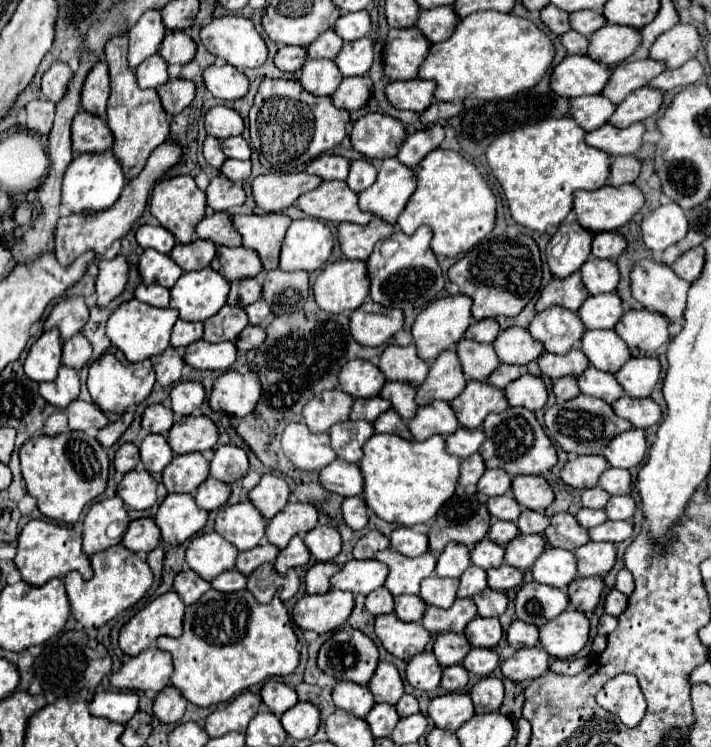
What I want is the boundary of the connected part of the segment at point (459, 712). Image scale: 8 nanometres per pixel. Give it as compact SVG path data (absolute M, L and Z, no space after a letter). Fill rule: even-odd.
M444 693L430 701L428 715L436 727L458 731L458 727L474 715L474 705L466 693Z

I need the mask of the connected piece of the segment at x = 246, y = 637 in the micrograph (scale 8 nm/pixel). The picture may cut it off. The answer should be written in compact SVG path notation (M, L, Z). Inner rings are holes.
M216 589L206 591L196 603L186 607L184 613L184 633L182 637L160 637L156 639L156 645L172 655L174 661L174 673L170 679L170 685L176 687L182 697L198 707L208 707L212 703L224 703L234 699L240 691L248 689L250 685L256 685L268 677L276 675L290 675L298 665L298 639L294 635L288 611L280 597L276 595L272 603L258 603L250 591L234 591L234 593L222 593Z

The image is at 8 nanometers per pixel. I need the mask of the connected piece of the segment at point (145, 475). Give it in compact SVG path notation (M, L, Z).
M130 471L118 485L118 497L132 509L150 509L156 503L156 481L148 471Z

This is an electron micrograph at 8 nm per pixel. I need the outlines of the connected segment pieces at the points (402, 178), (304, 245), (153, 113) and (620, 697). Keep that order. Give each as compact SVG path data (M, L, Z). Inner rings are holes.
M396 157L384 159L374 185L358 195L360 209L396 225L402 207L416 189L416 175L412 169L404 167Z
M310 217L292 221L282 243L278 269L316 271L328 261L332 245L334 245L332 233L322 221Z
M126 33L120 37L114 37L106 45L106 63L110 67L110 85L112 85L112 93L108 99L106 123L114 135L112 153L116 155L116 159L120 159L120 165L124 167L124 175L128 175L128 181L132 181L144 167L152 149L156 149L158 145L162 145L168 139L170 125L166 121L166 113L162 109L158 93L154 89L138 87L136 75L128 67L126 51L128 51Z
M616 675L596 695L598 705L616 715L626 727L636 727L646 711L646 700L634 675Z

